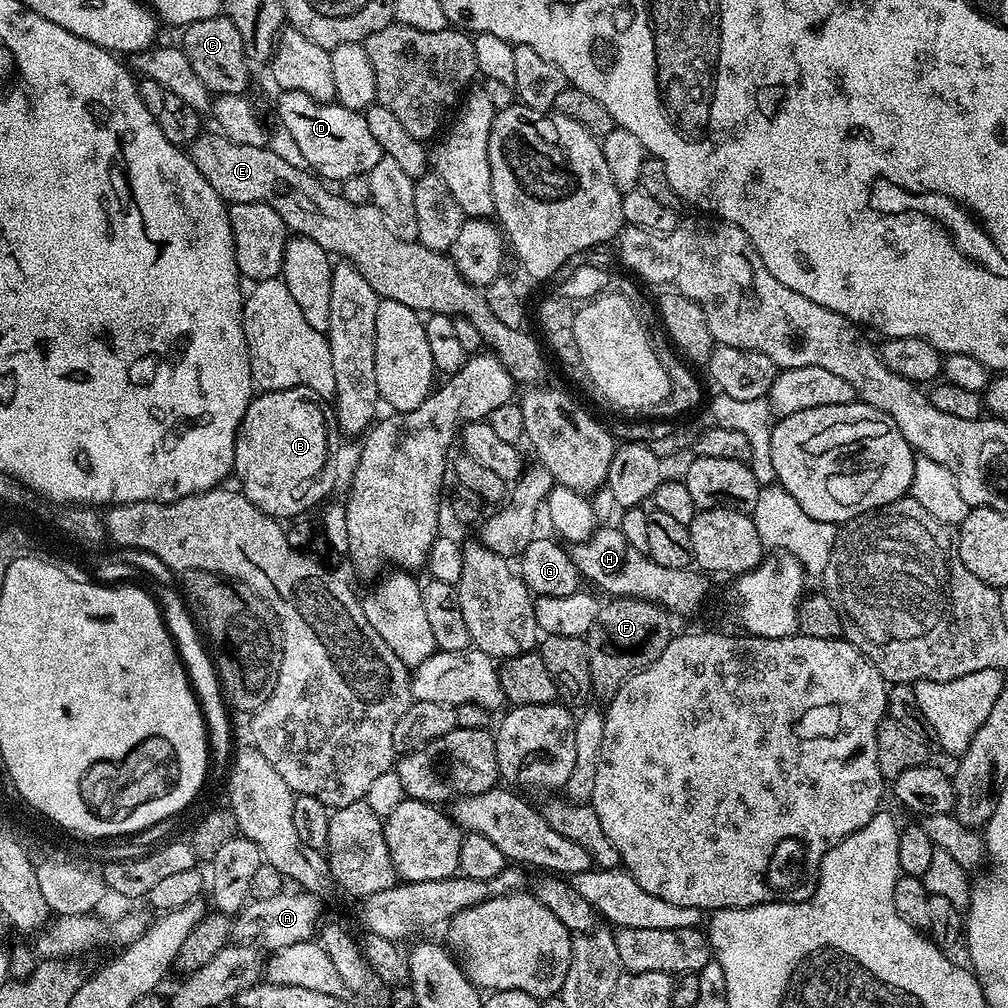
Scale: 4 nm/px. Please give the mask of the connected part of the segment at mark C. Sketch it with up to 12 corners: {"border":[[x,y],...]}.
{"border":[[223,14],[185,25],[180,47],[214,96],[243,95],[250,62]]}

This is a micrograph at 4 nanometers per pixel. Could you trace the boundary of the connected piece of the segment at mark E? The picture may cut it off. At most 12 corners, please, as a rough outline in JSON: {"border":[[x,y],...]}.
{"border":[[190,145],[228,204],[356,265],[376,295],[474,322],[517,385],[545,349],[506,326],[451,255],[403,240],[272,146]]}

